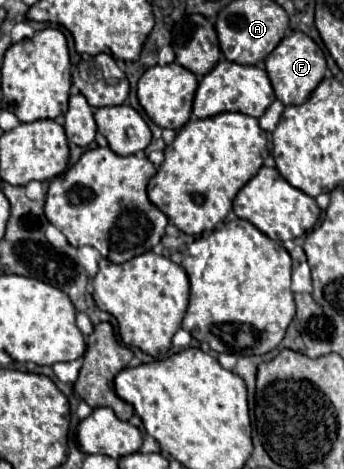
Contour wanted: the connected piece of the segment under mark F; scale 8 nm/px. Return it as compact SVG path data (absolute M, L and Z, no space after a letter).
M293 31L265 59L265 69L267 69L267 75L271 79L277 99L283 105L301 105L309 99L311 91L321 83L327 63L325 63L325 53L309 35L305 35L301 31Z

